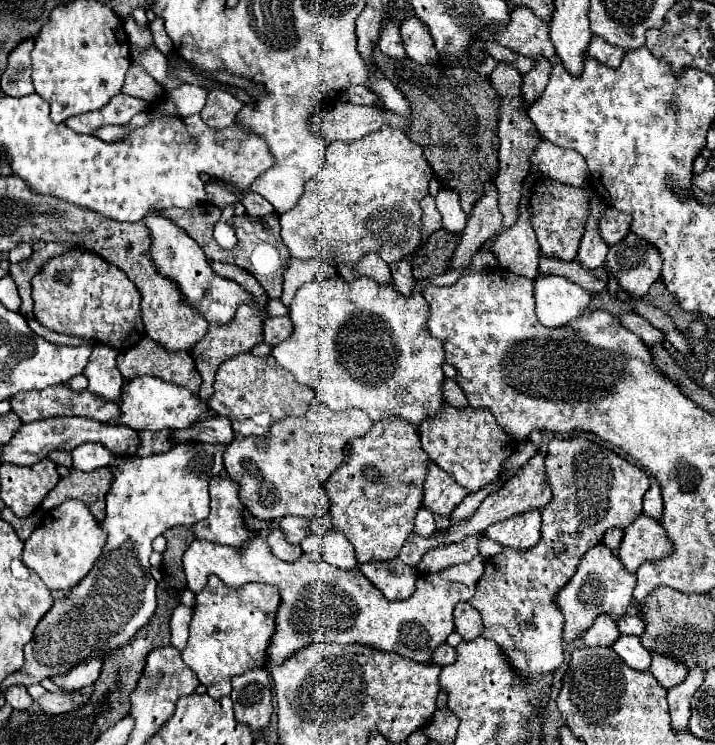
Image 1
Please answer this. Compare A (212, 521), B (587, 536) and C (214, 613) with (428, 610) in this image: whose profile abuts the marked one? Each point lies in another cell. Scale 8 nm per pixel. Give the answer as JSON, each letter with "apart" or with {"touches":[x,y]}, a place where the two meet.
{"A":{"touches":[217,543]},"B":{"touches":[478,579]},"C":{"touches":[241,587]}}

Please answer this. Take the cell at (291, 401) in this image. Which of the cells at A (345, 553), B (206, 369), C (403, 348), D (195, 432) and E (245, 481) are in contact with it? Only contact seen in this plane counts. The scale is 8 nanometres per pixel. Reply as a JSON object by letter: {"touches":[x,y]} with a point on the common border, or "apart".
{"A":"apart","B":{"touches":[219,367]},"C":{"touches":[294,377]},"D":{"touches":[229,421]},"E":{"touches":[278,420]}}

